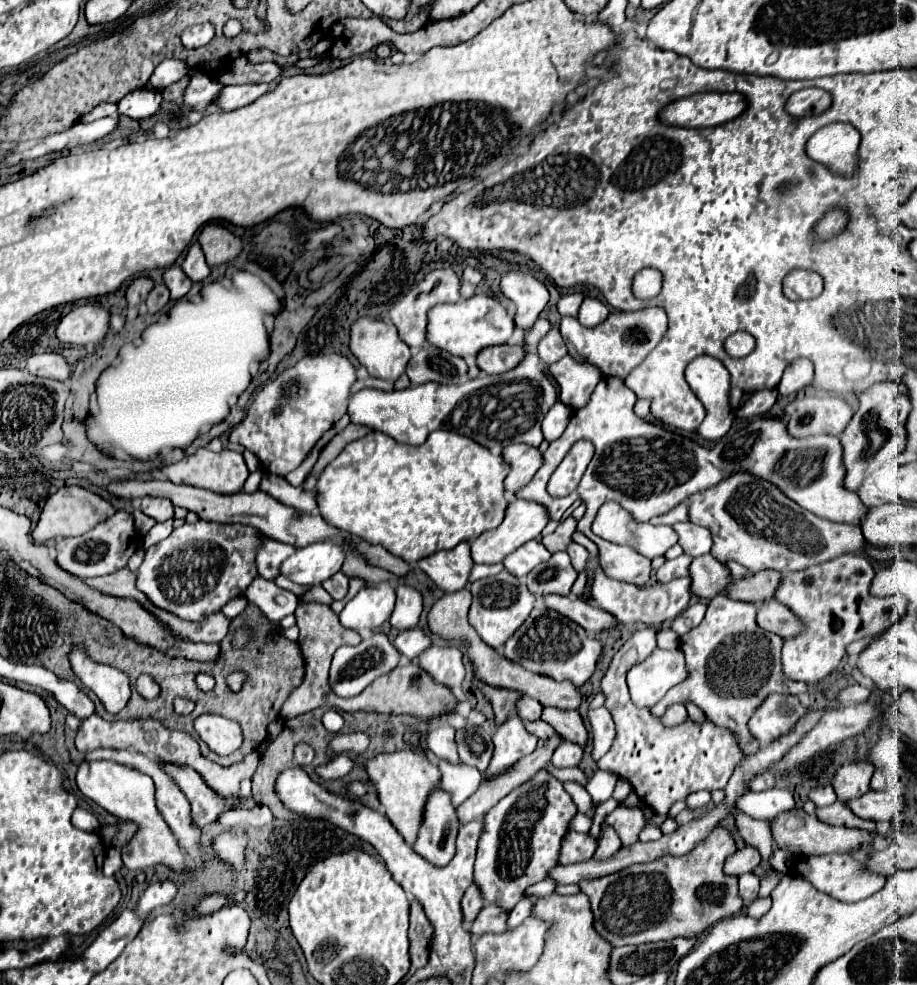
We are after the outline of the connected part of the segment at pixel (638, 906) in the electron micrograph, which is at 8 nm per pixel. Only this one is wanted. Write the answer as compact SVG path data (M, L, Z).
M716 827L712 835L688 855L664 857L652 863L632 865L616 875L580 881L580 891L586 893L592 903L594 929L612 947L704 933L716 921L732 917L744 907L738 895L738 879L722 873L724 859L732 851L736 851L732 835L724 827Z

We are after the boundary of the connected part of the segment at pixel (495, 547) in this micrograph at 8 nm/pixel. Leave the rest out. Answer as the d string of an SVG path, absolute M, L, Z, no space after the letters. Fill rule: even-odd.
M514 499L508 505L506 519L502 521L502 525L496 531L486 531L486 535L480 535L478 539L472 541L472 559L474 559L474 563L486 563L486 565L502 563L502 559L506 555L510 555L514 549L518 549L526 541L536 539L542 533L542 529L548 525L548 521L550 521L550 517L548 517L546 509L540 503L526 501L526 499Z

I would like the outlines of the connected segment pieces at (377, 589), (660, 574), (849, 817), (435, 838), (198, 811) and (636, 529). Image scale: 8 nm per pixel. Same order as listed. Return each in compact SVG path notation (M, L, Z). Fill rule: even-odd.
M366 583L340 611L340 623L346 629L378 629L388 621L394 609L396 593L390 583Z
M682 555L678 559L672 559L672 561L666 561L658 571L656 571L656 579L660 583L668 583L672 579L678 579L678 577L686 577L688 575L688 563L692 561L692 557L688 555Z
M836 801L824 809L816 809L816 817L828 825L836 825L836 827L854 827L860 831L868 831L868 833L876 833L876 823L866 821L856 817L842 801Z
M438 785L426 799L422 825L418 829L418 837L412 849L428 863L442 867L450 863L456 851L458 829L460 823L452 805L452 795Z
M160 763L166 775L174 779L174 783L180 787L180 791L188 797L191 806L192 819L204 827L210 821L216 821L222 813L232 811L238 807L240 795L226 799L218 795L214 789L206 785L206 781L200 777L198 771L194 771L188 765L176 765L176 763Z
M616 503L602 505L592 531L610 542L634 545L648 559L664 555L676 543L676 533L672 527L636 522L630 513Z

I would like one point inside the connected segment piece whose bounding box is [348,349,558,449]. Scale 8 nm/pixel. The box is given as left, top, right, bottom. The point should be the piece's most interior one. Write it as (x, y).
(496, 411)

